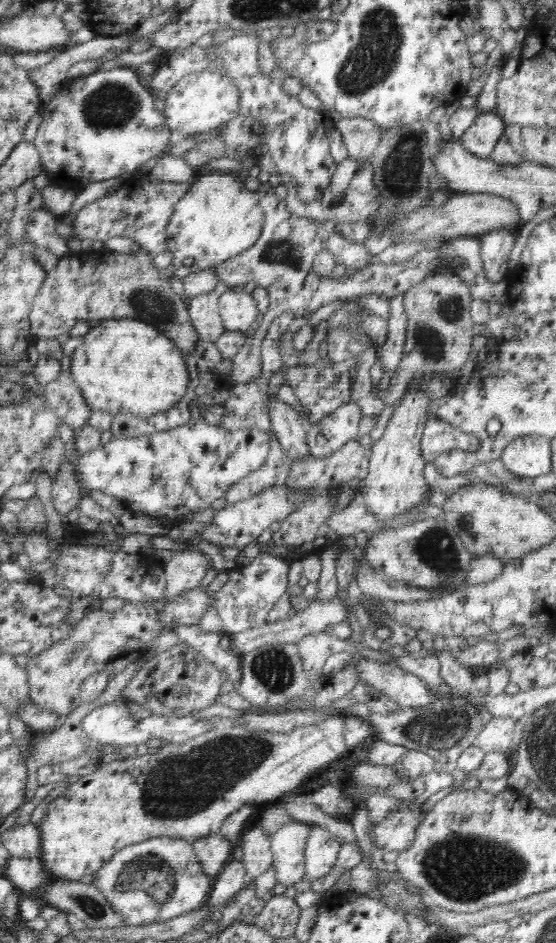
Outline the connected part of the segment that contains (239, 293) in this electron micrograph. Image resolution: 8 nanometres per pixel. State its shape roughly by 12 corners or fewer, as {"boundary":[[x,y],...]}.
{"boundary":[[241,288],[220,289],[226,331],[251,332],[261,309]]}

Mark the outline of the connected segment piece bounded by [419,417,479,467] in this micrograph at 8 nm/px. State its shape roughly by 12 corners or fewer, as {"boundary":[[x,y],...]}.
{"boundary":[[429,418],[420,448],[430,467],[452,450],[474,451],[479,439]]}

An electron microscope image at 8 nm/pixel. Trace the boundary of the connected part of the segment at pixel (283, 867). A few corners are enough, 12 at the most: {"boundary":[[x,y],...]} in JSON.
{"boundary":[[295,822],[273,837],[269,879],[285,892],[305,877],[310,825]]}

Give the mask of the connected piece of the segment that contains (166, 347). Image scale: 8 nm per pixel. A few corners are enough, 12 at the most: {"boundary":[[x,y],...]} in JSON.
{"boundary":[[134,319],[94,323],[67,370],[91,411],[148,417],[186,394],[184,352]]}

